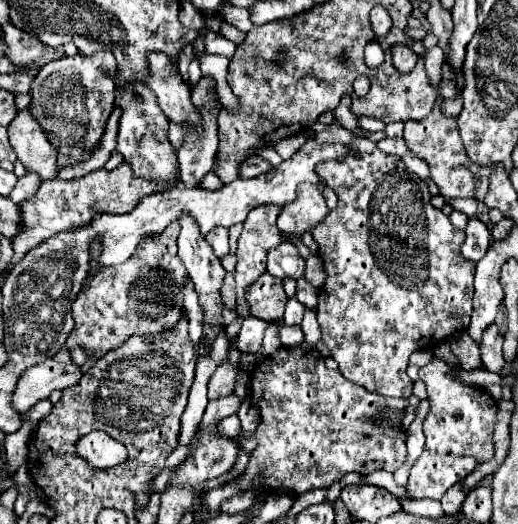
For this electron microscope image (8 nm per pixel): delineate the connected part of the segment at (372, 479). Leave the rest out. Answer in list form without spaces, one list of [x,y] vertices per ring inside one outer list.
[[[377,470],[369,475],[365,475],[359,485],[363,485],[364,483],[383,487],[397,497],[407,496],[405,488],[395,485],[393,474],[385,470]]]

